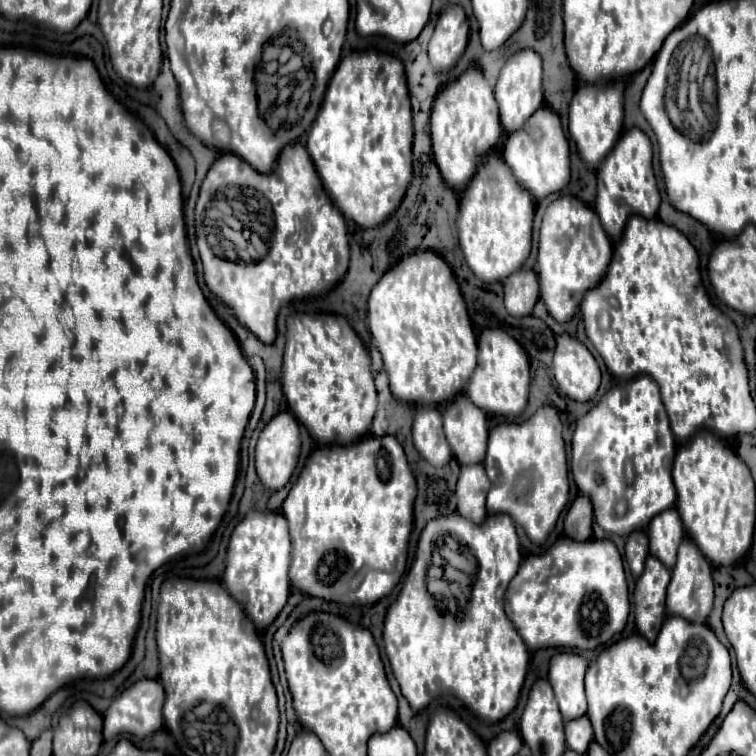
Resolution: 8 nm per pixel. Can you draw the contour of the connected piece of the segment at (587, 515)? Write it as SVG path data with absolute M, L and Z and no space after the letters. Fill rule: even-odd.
M580 495L566 513L564 533L570 539L586 541L592 537L592 503L588 497Z

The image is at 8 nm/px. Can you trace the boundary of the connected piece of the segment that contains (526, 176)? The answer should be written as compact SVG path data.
M540 107L530 117L526 129L516 131L514 135L508 137L502 149L502 159L510 167L518 185L524 187L534 201L540 201L550 193L564 189L570 181L570 159L568 159L568 141L562 131L560 117L550 107Z

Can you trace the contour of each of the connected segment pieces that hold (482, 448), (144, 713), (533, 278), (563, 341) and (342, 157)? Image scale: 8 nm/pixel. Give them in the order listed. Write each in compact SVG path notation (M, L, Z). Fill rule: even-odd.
M458 395L444 407L444 431L460 465L482 463L486 455L488 421L466 395Z
M142 679L134 683L120 697L116 697L108 707L104 715L104 739L112 739L120 733L146 737L162 729L162 703L164 703L164 691L158 679Z
M520 269L504 281L504 307L510 315L530 315L538 299L538 275L534 271Z
M570 335L556 337L552 371L558 389L572 401L586 403L600 387L600 369L594 355Z
M366 51L340 61L320 113L308 131L306 149L332 203L346 219L370 229L398 209L410 185L412 137L404 65L392 55Z

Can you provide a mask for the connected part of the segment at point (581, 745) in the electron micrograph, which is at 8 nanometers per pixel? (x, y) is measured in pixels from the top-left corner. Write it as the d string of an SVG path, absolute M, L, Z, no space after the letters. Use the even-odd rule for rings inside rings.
M584 715L580 719L568 721L564 727L566 727L566 745L568 745L568 749L576 751L578 755L584 755L586 753L586 747L592 741L590 719Z

